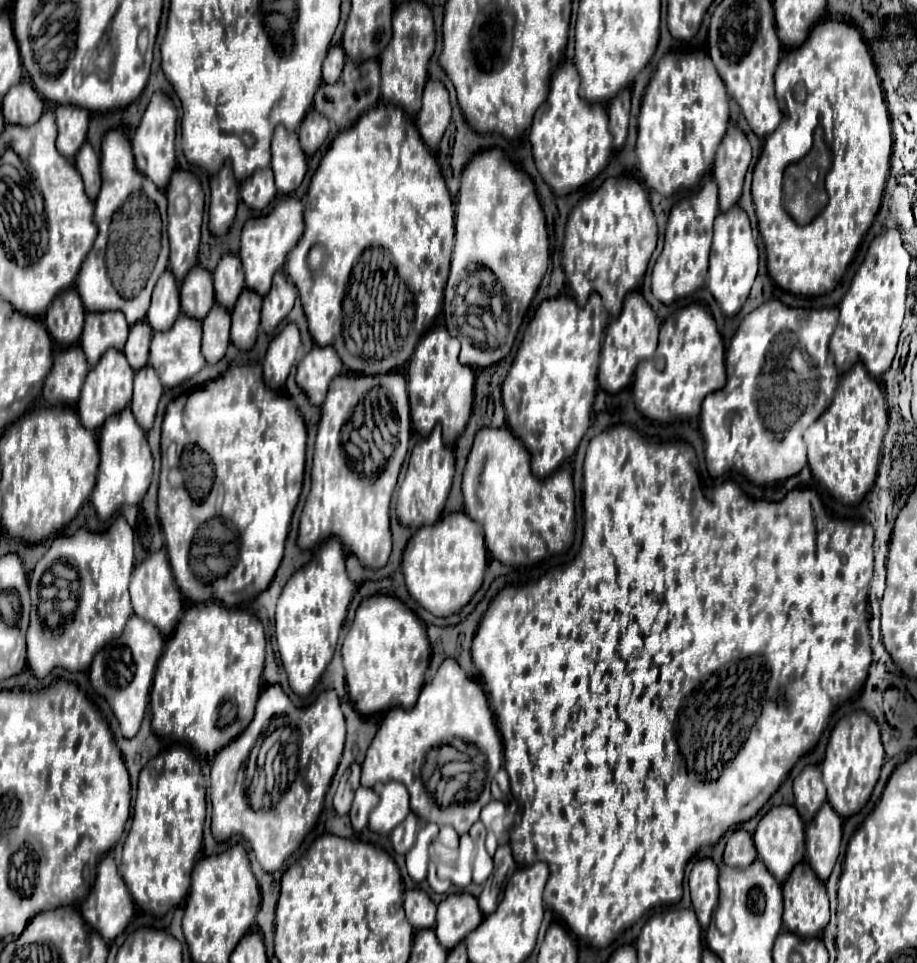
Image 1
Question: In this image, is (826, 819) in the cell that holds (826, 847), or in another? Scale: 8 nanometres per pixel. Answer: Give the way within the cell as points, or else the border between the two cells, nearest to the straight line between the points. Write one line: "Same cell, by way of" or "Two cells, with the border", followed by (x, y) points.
Same cell, by way of (825, 833)

